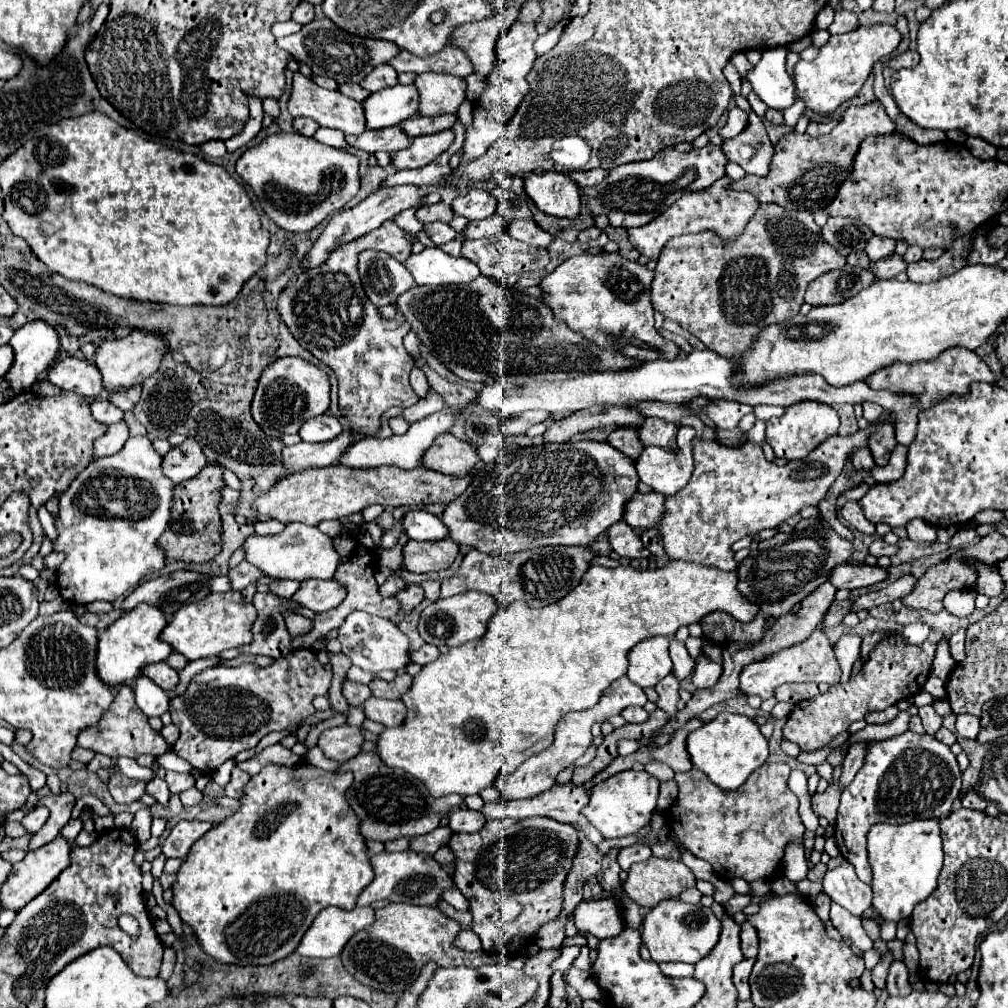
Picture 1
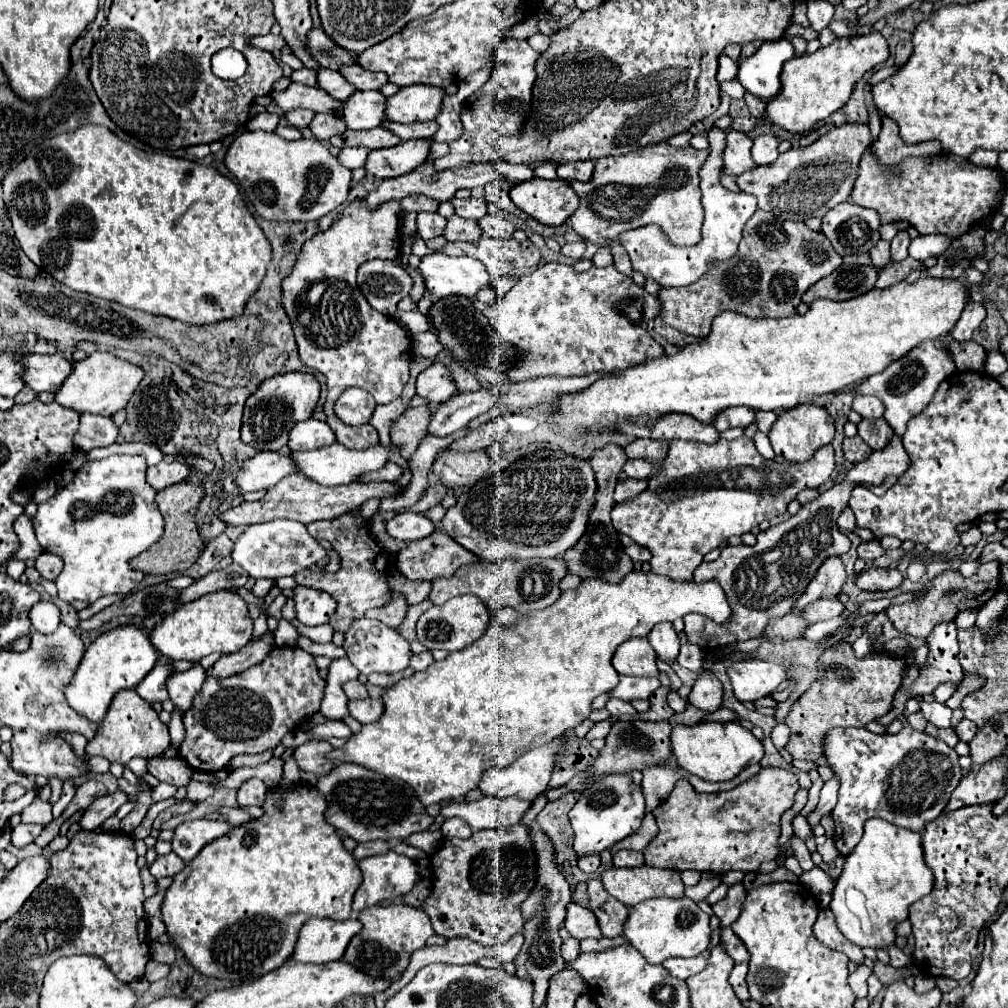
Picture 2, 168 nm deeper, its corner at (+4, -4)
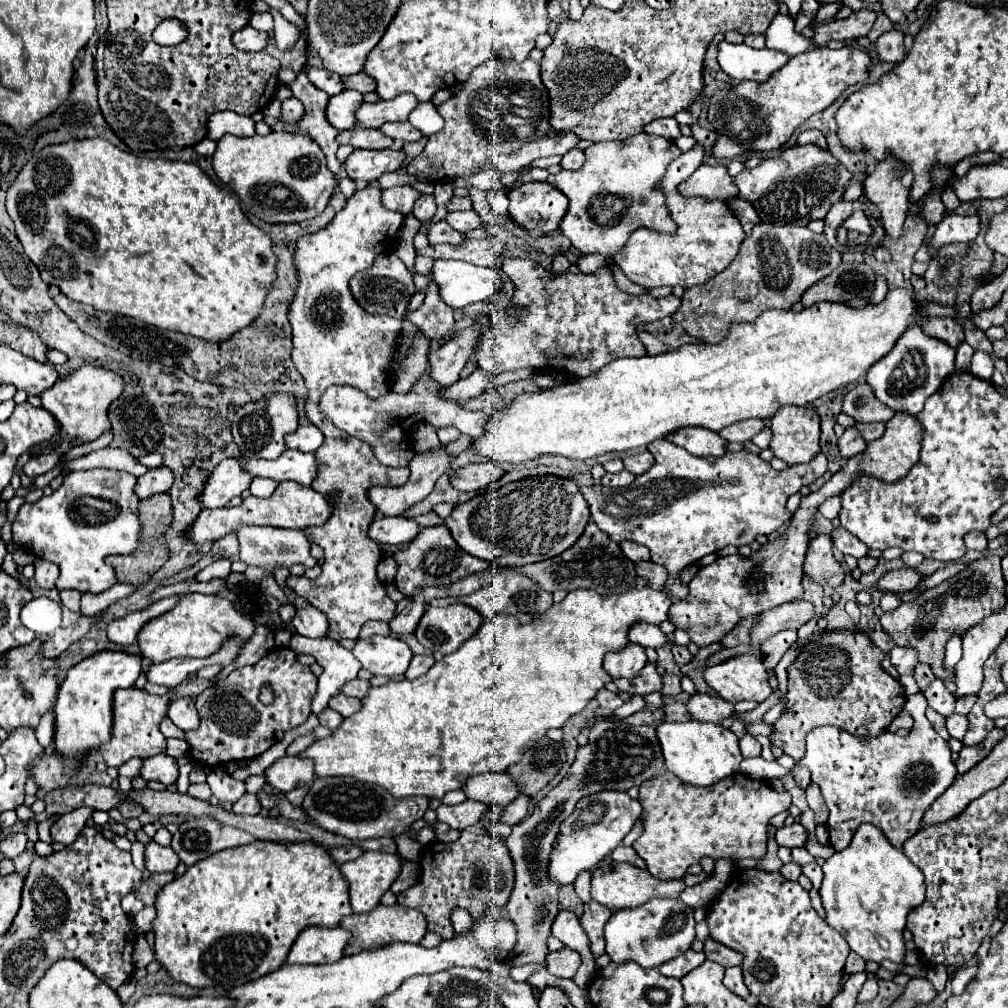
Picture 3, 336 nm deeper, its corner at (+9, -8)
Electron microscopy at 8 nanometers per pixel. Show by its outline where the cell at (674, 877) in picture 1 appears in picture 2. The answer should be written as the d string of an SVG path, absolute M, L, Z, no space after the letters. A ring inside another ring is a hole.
M611 867L601 873L605 891L623 905L633 907L651 897L683 897L683 881L677 871L657 867Z

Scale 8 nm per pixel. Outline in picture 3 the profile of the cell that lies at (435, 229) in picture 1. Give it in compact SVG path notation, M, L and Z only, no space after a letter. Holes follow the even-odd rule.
M422 195L422 197L414 203L412 215L414 215L418 221L422 221L422 223L432 221L434 213L436 213L436 203L434 203L434 197L432 197L432 195Z

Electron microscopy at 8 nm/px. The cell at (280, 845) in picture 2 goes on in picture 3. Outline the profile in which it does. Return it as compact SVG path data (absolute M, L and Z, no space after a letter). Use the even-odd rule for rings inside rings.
M252 841L248 845L240 845L240 847L232 847L228 851L220 851L216 855L208 855L208 859L202 859L200 863L192 865L186 869L186 873L182 877L176 877L172 883L164 885L162 891L156 897L156 919L152 923L154 927L154 935L156 935L156 959L162 963L162 967L172 973L172 977L180 983L186 983L190 987L220 987L224 991L256 981L262 975L268 975L272 971L276 971L284 961L286 955L292 949L292 943L296 941L298 933L310 925L322 925L322 927L338 927L340 919L350 915L350 899L348 899L348 881L344 879L344 875L340 873L340 867L332 861L332 855L318 843L314 841L302 841L302 843L278 843L278 841Z

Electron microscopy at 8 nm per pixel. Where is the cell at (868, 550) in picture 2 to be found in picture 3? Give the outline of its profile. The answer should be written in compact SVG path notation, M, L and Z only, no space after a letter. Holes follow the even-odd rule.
M842 527L834 529L832 531L832 543L834 547L844 553L844 555L852 555L856 559L860 557L866 557L868 555L868 547L864 547L864 543L860 543L860 539L856 539L854 535L848 535L848 531L844 531Z

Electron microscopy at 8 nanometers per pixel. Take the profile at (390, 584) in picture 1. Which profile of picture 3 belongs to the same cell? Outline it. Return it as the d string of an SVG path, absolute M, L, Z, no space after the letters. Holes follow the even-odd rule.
M368 621L362 626L360 637L370 637L370 635L390 635L390 627L386 621Z

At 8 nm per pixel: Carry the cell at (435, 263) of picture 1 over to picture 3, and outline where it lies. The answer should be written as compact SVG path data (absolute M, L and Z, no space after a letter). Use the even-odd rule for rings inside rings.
M434 261L430 277L438 285L440 299L454 309L484 301L502 287L498 271L466 261Z

